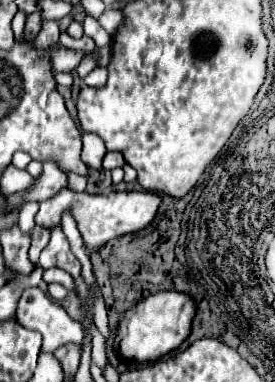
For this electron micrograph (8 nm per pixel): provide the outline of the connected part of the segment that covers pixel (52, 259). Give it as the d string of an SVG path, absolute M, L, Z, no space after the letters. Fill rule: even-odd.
M61 223L51 229L51 241L49 241L47 247L41 251L39 265L41 265L43 269L59 267L59 269L67 271L67 273L73 277L73 281L75 281L77 297L79 297L79 301L81 301L81 307L85 309L85 307L89 305L89 285L85 283L85 279L83 279L83 275L81 275L81 263L79 263L79 259L73 255L71 245L69 245L65 233L61 231Z

